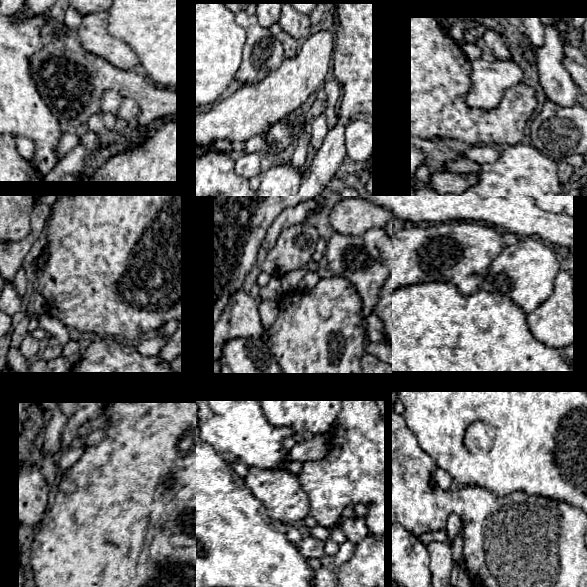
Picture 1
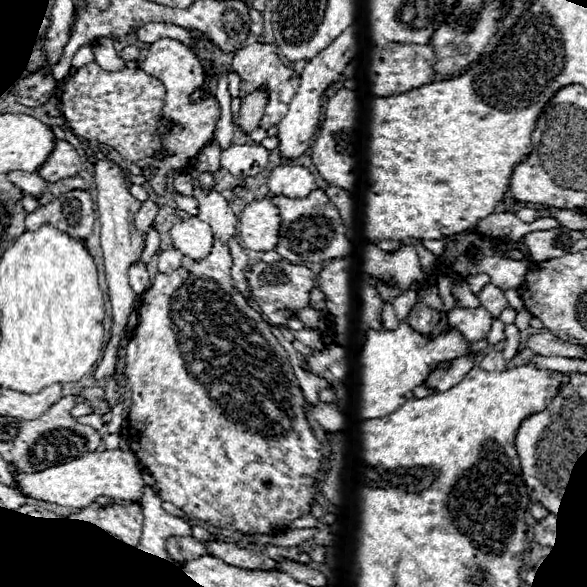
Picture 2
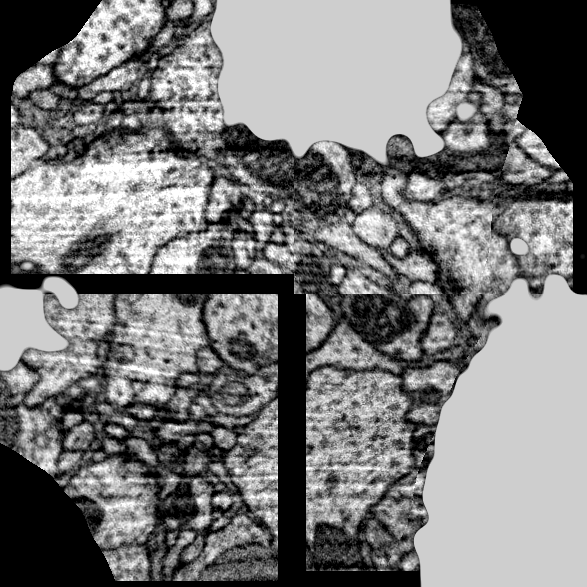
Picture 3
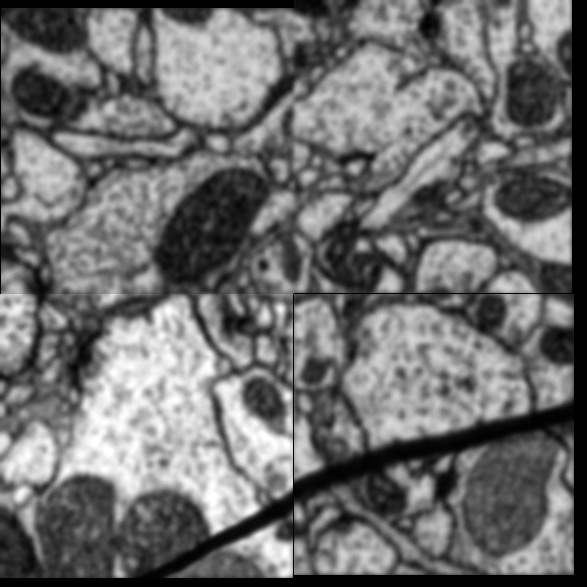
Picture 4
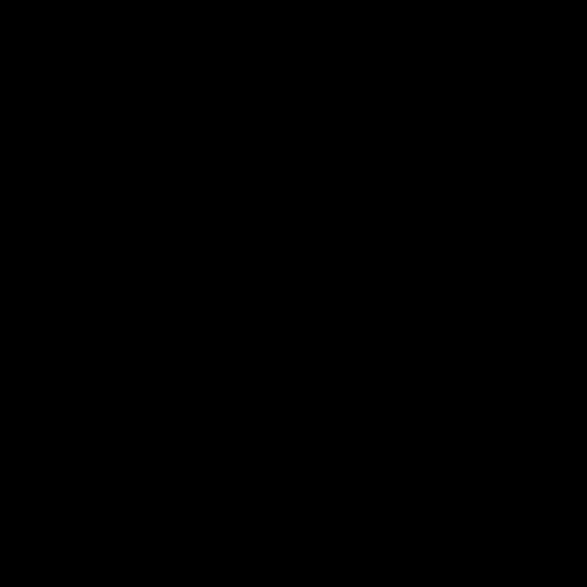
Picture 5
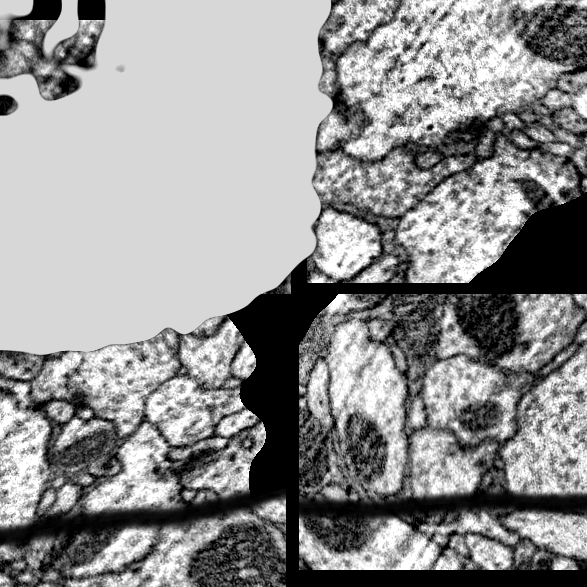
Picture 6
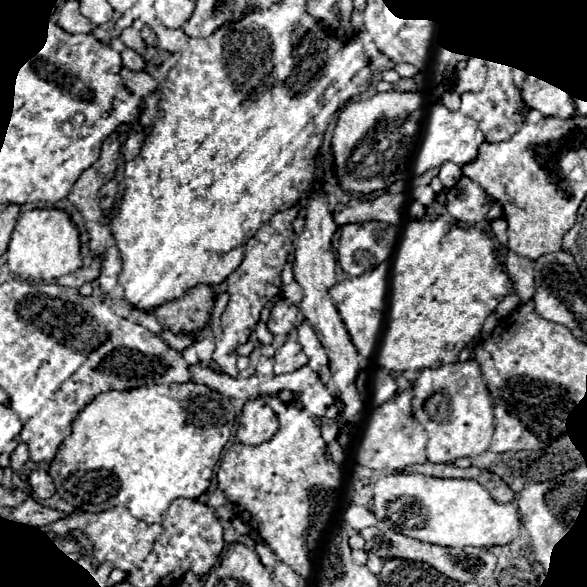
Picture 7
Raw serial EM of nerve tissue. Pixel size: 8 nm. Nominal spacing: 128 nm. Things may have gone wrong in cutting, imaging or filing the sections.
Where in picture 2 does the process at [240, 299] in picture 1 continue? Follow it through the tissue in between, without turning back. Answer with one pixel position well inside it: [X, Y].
[329, 369]

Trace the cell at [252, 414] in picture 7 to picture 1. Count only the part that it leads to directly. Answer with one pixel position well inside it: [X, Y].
[279, 187]

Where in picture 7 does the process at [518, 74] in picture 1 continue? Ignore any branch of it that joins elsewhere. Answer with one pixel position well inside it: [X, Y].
[291, 494]

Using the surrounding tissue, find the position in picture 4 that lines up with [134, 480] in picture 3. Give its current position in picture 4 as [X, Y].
[343, 536]

